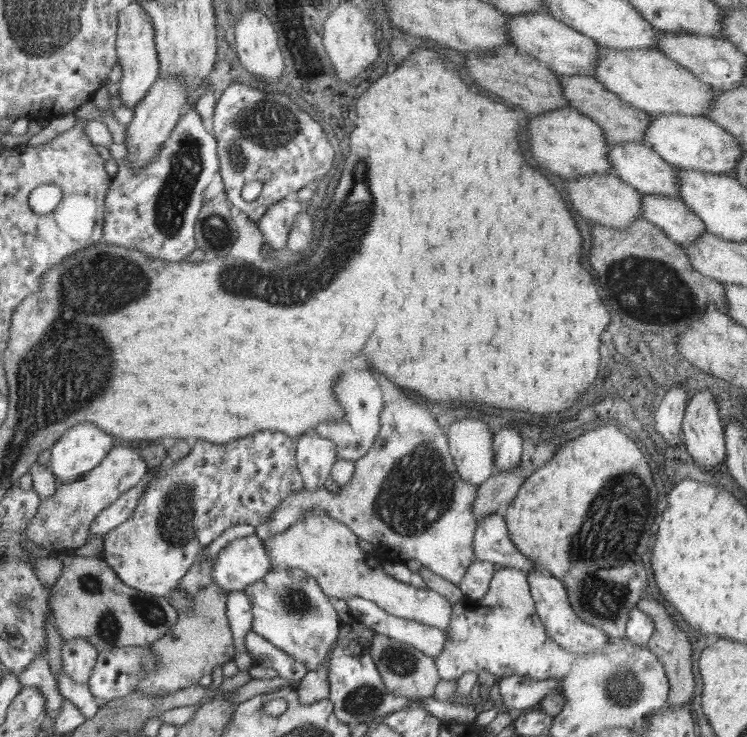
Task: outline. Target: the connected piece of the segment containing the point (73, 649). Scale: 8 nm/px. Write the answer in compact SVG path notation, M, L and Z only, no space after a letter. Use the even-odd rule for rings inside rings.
M86 638L66 641L61 648L62 668L74 681L89 684L100 653Z

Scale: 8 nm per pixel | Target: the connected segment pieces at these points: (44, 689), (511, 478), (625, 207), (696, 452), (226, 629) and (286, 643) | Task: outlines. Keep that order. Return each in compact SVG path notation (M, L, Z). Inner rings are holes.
M46 651L38 654L37 658L33 658L33 662L20 673L18 677L24 686L37 687L46 696L46 709L48 716L52 720L62 713L64 705L64 696L60 691L58 680L51 672L49 664L47 663Z
M523 464L510 471L495 472L479 488L474 504L474 513L478 522L483 517L499 513L507 514L507 508L519 494L523 484Z
M613 173L575 176L568 180L567 194L572 208L593 224L625 230L637 219L643 218L644 194Z
M697 390L695 396L689 398L686 402L685 410L682 416L680 426L682 432L682 443L691 456L695 465L701 468L701 471L715 472L717 465L725 458L725 448L723 448L723 432L721 432L721 420L717 414L717 406L713 402L713 396L709 390Z
M215 582L196 592L194 610L181 612L172 629L150 645L151 650L158 656L158 668L140 680L136 686L137 691L151 695L176 693L199 684L205 675L213 674L213 670L218 666L234 660L236 642L226 613L230 593Z
M274 568L244 591L252 602L252 629L257 634L294 656L309 671L317 670L327 662L336 647L343 622L330 597L313 575L301 569Z

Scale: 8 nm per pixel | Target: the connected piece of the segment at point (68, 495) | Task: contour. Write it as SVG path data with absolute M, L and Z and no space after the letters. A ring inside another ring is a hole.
M119 446L104 458L103 462L90 470L77 482L69 484L59 483L58 491L49 498L42 498L37 516L31 521L27 535L29 540L33 541L40 548L47 550L67 550L76 549L85 546L89 542L92 534L93 521L108 506L111 506L119 497L131 490L134 486L140 484L140 480L148 473L147 462L139 456L139 450L136 447L119 448Z

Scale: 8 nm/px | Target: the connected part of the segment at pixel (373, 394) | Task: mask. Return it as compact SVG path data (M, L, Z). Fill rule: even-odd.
M367 370L367 376L345 376L337 382L337 400L345 408L341 422L324 422L315 432L324 439L333 440L338 446L338 461L341 459L359 461L372 448L381 430L381 410L383 410L383 390L379 378L373 370Z

